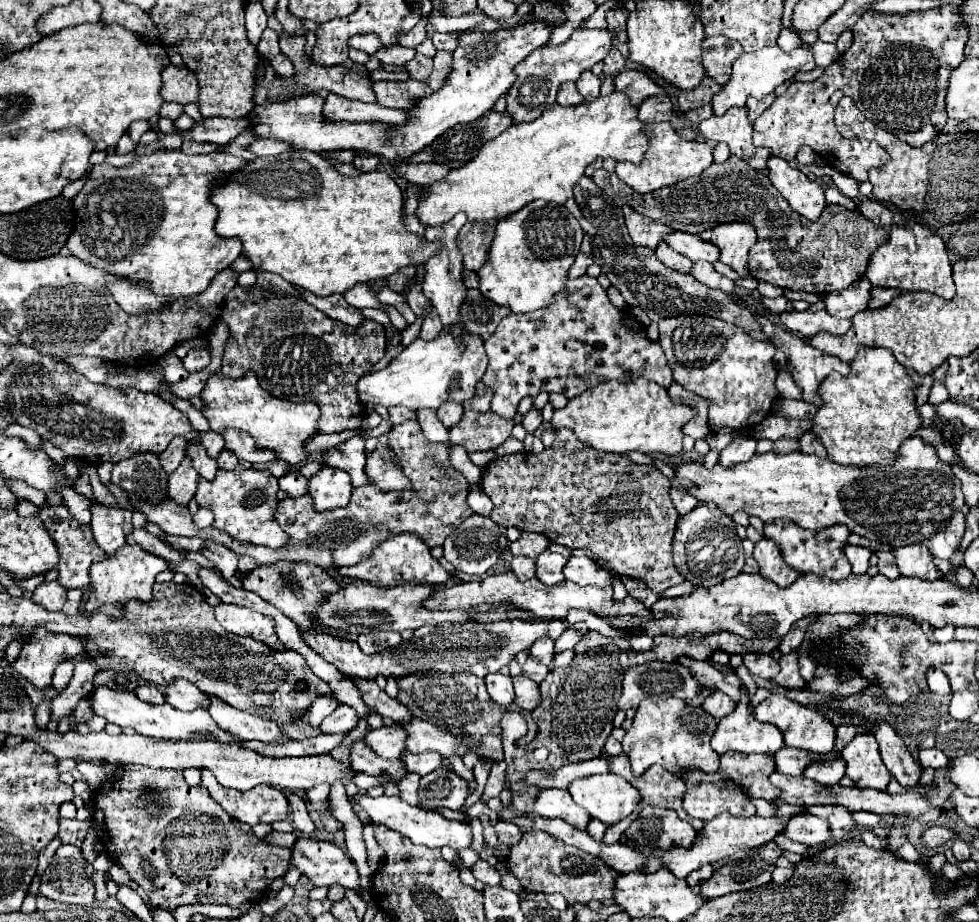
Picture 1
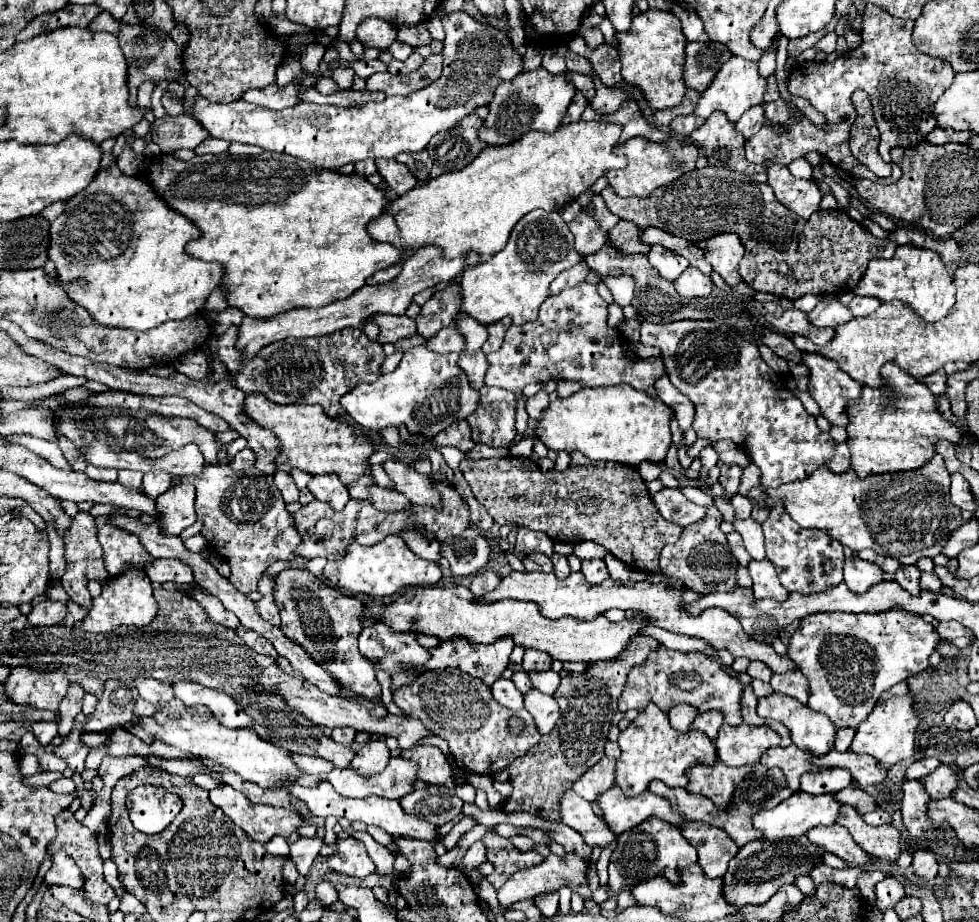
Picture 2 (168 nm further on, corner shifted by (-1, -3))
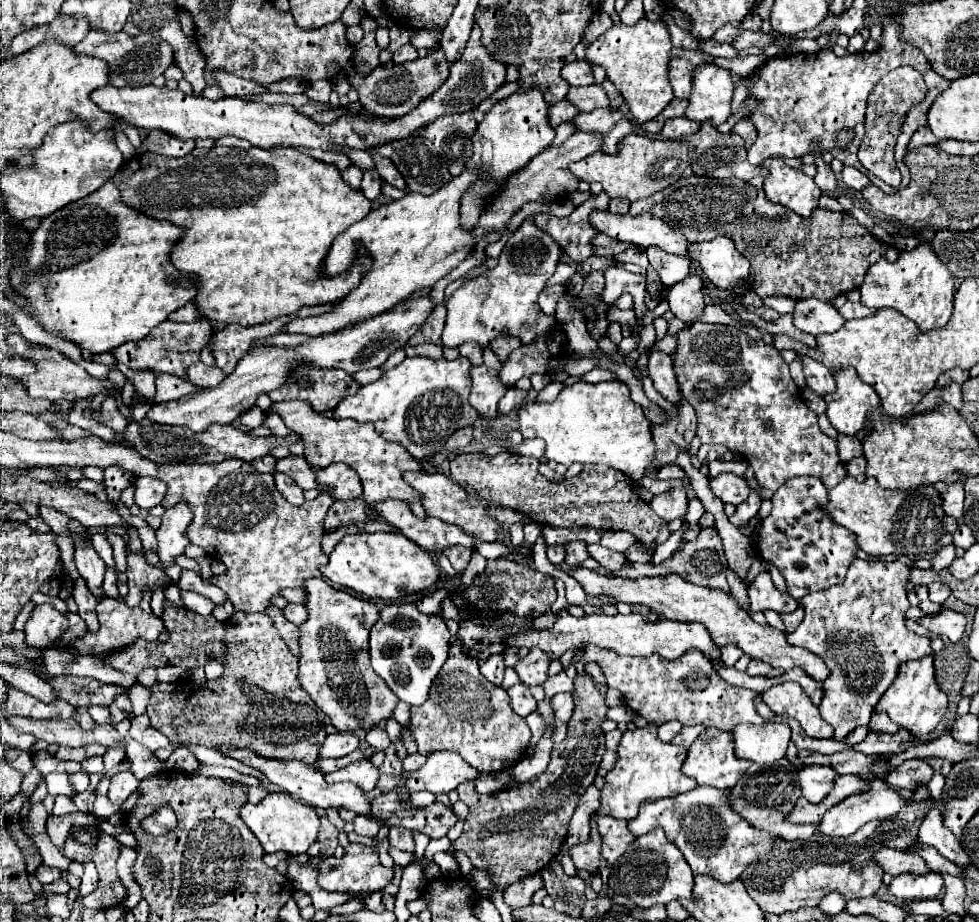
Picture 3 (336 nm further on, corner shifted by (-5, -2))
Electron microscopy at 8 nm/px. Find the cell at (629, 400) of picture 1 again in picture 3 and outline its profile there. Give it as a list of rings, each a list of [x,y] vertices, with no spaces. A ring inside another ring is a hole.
[[[607,381],[607,383],[575,383],[565,387],[555,401],[551,403],[525,403],[517,411],[519,417],[519,431],[525,439],[543,439],[545,441],[545,459],[571,467],[573,463],[593,463],[593,465],[609,465],[619,469],[627,477],[639,481],[645,471],[651,467],[655,457],[655,445],[651,439],[651,421],[645,417],[641,405],[633,403],[629,397],[629,387],[621,381]]]

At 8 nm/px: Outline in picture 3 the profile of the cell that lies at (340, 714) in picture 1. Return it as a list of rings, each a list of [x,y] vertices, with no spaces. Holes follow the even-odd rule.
[[[331,733],[319,749],[319,759],[339,759],[353,753],[359,747],[359,737],[355,733]]]

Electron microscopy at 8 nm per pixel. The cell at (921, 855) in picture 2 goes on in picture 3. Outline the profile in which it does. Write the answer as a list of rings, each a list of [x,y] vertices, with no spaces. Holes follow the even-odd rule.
[[[909,873],[893,877],[887,887],[887,893],[901,903],[917,899],[935,899],[943,889],[943,879],[939,873],[929,873],[923,877],[913,877]]]

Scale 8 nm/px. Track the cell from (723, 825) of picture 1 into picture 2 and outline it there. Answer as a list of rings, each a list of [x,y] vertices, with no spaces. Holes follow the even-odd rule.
[[[795,792],[791,798],[781,802],[773,810],[763,810],[759,814],[753,814],[753,824],[763,834],[761,840],[779,840],[779,838],[795,838],[803,836],[807,830],[819,826],[819,824],[833,824],[839,814],[839,804],[835,802],[833,794],[821,794],[811,796],[803,792]]]

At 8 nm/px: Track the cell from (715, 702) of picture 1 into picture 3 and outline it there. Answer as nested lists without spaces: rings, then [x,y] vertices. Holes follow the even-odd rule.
[[[683,727],[681,731],[679,731],[679,735],[677,737],[673,737],[671,739],[671,743],[673,745],[683,745],[683,747],[689,747],[693,741],[695,741],[695,737],[699,737],[699,733],[703,731],[705,727]]]

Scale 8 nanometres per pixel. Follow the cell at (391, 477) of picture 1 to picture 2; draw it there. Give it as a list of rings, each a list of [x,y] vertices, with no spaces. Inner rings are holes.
[[[389,458],[383,462],[383,468],[391,482],[395,484],[395,490],[409,498],[411,504],[427,504],[439,508],[439,494],[431,488],[431,480],[417,474],[409,464]]]

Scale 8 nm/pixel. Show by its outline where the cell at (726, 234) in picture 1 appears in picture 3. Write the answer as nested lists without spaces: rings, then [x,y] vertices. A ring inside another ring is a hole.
[[[717,235],[705,243],[693,243],[687,249],[689,259],[695,259],[705,277],[719,289],[747,293],[749,285],[749,261],[735,249],[735,243],[725,237]]]

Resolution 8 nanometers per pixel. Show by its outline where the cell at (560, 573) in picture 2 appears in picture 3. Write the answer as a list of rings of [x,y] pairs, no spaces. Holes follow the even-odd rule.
[[[573,541],[573,543],[567,545],[567,557],[565,557],[565,563],[567,563],[567,565],[577,567],[577,565],[581,565],[587,557],[589,557],[589,553],[587,553],[587,543],[585,543],[585,541]]]

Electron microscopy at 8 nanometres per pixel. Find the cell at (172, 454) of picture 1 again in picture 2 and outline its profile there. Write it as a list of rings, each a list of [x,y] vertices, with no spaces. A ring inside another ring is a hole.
[[[149,472],[143,476],[143,494],[157,498],[159,494],[163,494],[167,488],[171,486],[171,476],[167,472]]]

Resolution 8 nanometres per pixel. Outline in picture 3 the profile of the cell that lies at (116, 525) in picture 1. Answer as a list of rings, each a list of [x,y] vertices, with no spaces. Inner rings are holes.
[[[129,553],[127,555],[127,587],[129,593],[125,595],[125,603],[135,607],[143,599],[143,593],[153,593],[157,589],[167,589],[171,579],[159,567],[153,567],[145,561],[143,553]]]

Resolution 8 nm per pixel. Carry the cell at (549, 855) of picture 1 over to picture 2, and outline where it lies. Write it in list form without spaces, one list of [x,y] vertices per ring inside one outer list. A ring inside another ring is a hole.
[[[551,852],[541,864],[537,864],[537,866],[533,866],[533,868],[523,868],[523,870],[515,872],[515,874],[505,882],[505,886],[499,888],[497,898],[499,898],[501,906],[509,906],[509,904],[513,904],[513,902],[517,902],[517,900],[525,900],[525,898],[533,900],[533,898],[537,898],[537,896],[541,896],[541,894],[557,892],[557,890],[561,890],[563,886],[567,886],[569,890],[573,890],[575,894],[581,894],[581,896],[587,900],[587,898],[591,898],[593,892],[591,892],[591,888],[589,888],[589,884],[587,884],[587,880],[585,880],[585,870],[587,870],[587,862],[585,862],[583,858],[579,858],[575,852],[565,852],[565,856],[557,856],[557,854]]]

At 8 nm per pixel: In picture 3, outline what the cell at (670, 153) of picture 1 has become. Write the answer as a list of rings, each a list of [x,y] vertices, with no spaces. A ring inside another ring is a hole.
[[[631,133],[623,137],[619,143],[619,151],[615,155],[605,155],[605,153],[593,153],[585,157],[583,161],[571,163],[571,173],[587,183],[601,183],[603,191],[613,199],[613,197],[623,197],[629,201],[645,199],[651,197],[657,191],[663,191],[671,183],[679,179],[679,175],[685,171],[689,165],[689,147],[683,141],[669,141],[669,139],[657,139],[657,137],[647,137],[639,133]]]

